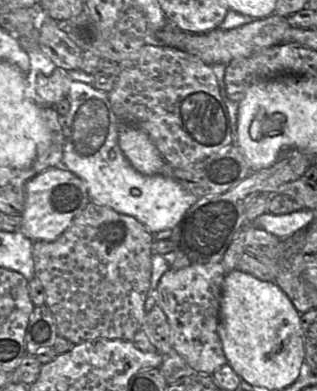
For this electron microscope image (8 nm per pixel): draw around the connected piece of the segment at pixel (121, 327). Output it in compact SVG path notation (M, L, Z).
M90 201L56 240L33 242L34 276L43 285L45 304L54 316L59 336L73 344L96 339L132 341L144 325L144 303L152 270L152 241L153 234L134 217Z

